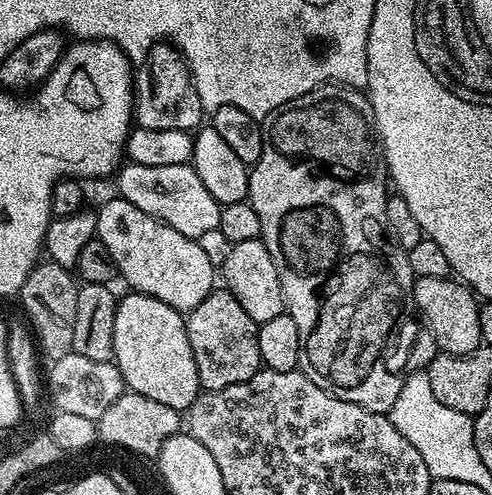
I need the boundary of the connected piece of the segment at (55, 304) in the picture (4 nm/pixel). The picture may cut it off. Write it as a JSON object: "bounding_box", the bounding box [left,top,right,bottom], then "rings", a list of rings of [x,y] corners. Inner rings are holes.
{"bounding_box":[19,259,78,362],"rings":[[[50,259],[34,264],[33,270],[29,272],[21,288],[19,300],[25,308],[26,315],[29,316],[27,321],[36,340],[36,347],[40,356],[45,359],[49,357],[50,362],[63,359],[63,355],[73,352],[75,299],[78,288],[74,274]]]}

